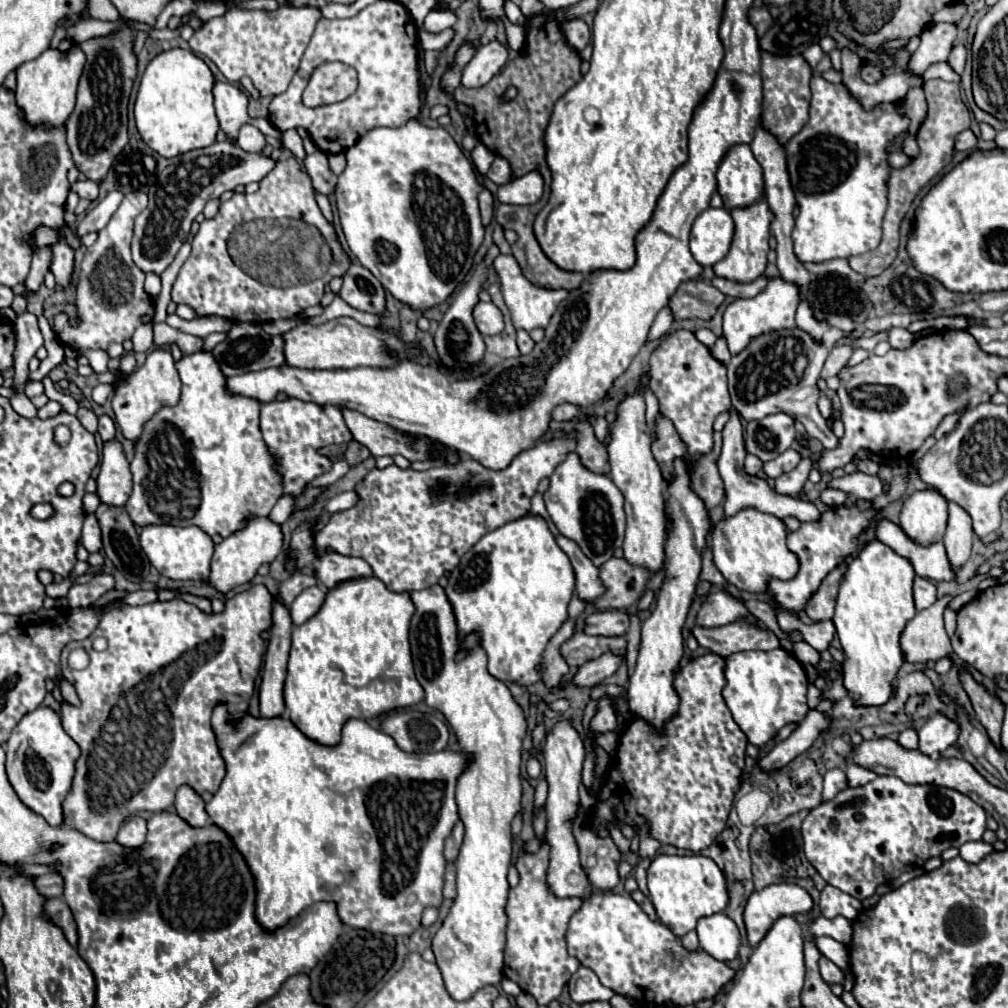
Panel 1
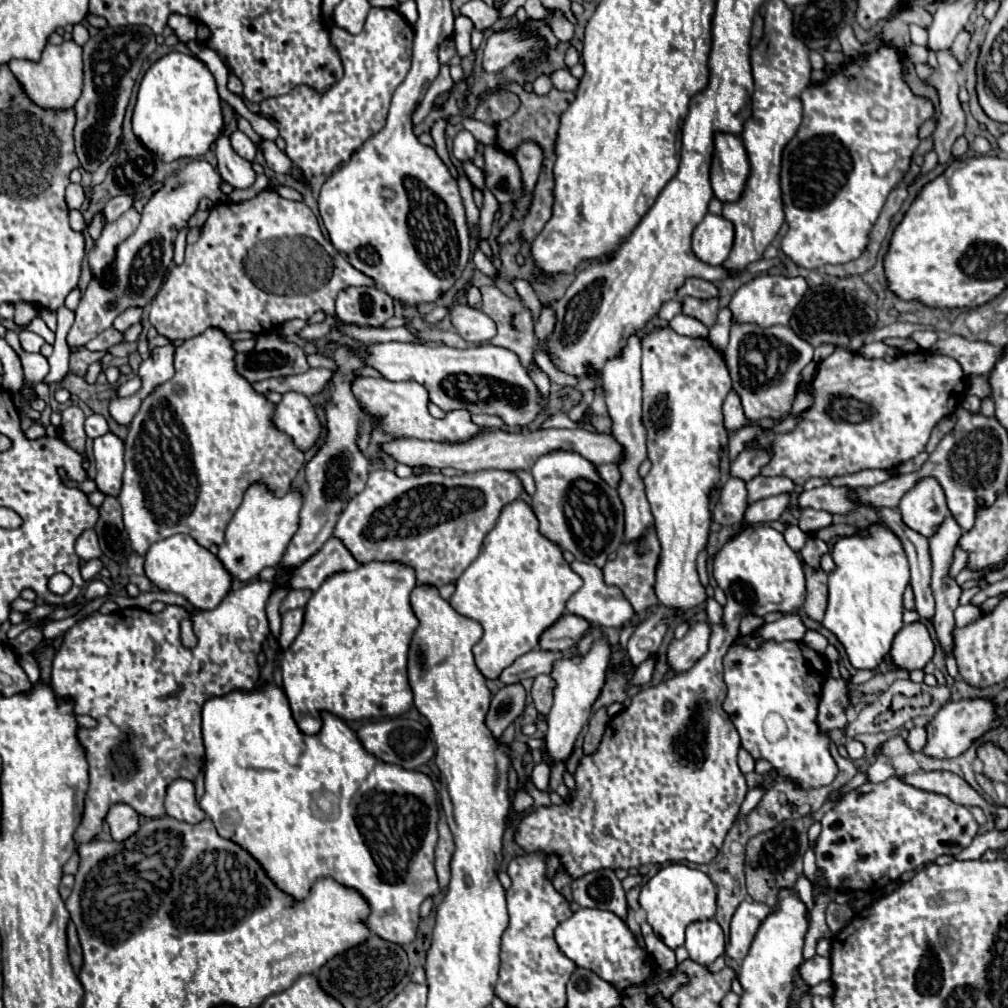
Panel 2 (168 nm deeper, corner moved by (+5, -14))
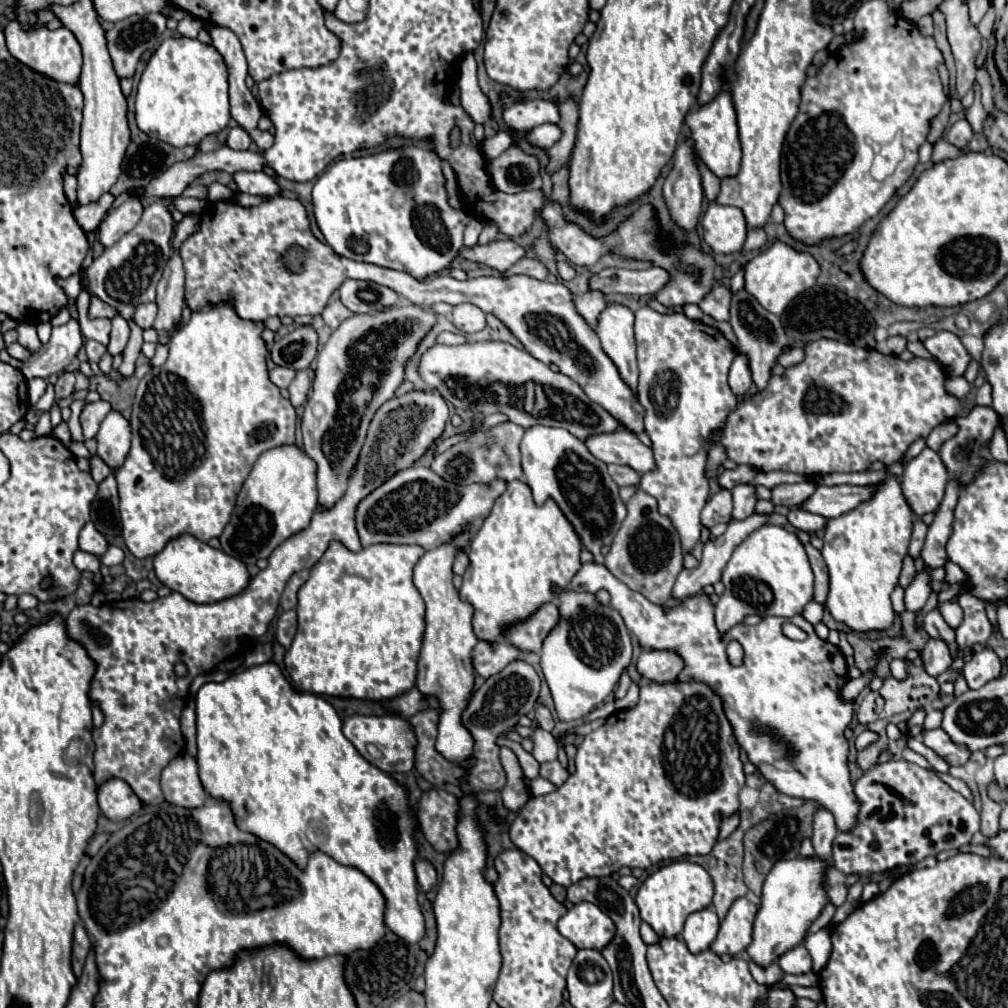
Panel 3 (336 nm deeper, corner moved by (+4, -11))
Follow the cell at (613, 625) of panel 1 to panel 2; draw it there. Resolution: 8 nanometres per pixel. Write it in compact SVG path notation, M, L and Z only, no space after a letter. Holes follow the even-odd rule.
M562 615L560 623L556 627L550 627L542 637L540 637L540 647L550 649L550 651L568 651L578 645L578 641L586 635L590 629L590 623L576 617L576 615Z

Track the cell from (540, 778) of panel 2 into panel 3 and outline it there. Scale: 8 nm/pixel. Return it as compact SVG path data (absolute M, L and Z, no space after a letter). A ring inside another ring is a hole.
M531 720L531 728L533 728L533 756L537 762L551 762L557 758L557 742L553 738L551 732L545 732L543 728L539 728L537 720Z

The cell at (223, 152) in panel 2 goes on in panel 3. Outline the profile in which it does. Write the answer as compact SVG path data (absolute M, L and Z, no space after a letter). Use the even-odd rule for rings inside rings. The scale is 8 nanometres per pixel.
M237 172L233 176L241 192L247 192L253 196L265 196L265 198L275 198L281 194L279 184L265 172Z

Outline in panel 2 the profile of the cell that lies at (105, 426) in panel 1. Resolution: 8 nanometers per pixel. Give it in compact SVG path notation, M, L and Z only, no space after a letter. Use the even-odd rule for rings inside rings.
M90 415L86 419L84 427L86 427L86 435L90 439L96 439L96 437L102 437L102 435L108 433L108 423L106 423L106 419L102 415Z

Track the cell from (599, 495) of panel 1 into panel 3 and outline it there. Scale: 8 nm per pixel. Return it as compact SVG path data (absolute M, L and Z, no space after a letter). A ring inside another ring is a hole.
M535 424L525 430L521 440L521 466L523 480L533 490L535 504L543 504L547 498L555 498L563 514L577 530L583 548L587 548L597 564L603 564L601 546L609 546L617 534L627 508L619 498L619 486L607 472L607 464L597 460L585 446L565 428L553 428Z

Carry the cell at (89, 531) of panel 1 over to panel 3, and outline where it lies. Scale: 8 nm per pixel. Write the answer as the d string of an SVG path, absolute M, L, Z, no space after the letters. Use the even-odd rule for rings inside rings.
M87 522L85 528L81 530L81 536L79 536L79 548L101 558L107 552L107 546L109 544L107 544L105 536L93 526L93 522Z

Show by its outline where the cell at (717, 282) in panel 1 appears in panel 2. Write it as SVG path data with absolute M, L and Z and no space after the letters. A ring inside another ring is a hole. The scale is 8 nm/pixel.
M688 279L688 283L678 291L678 299L682 297L698 297L698 299L718 299L718 289L708 283L708 281L702 281L702 279Z

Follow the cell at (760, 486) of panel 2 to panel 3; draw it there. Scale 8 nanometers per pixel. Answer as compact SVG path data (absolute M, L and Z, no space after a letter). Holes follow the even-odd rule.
M739 484L737 488L731 490L733 494L733 514L731 520L745 520L747 516L753 514L757 496L755 496L755 488L747 486L747 484Z

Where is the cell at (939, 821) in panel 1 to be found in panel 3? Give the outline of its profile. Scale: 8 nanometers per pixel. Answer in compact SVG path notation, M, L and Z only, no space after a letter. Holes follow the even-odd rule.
M889 760L867 770L855 782L855 796L861 800L859 822L853 832L839 832L833 840L833 866L843 874L881 874L895 866L911 866L927 856L937 856L943 850L961 848L969 844L971 836L979 830L979 812L975 806L945 784L935 770L921 768L907 760Z

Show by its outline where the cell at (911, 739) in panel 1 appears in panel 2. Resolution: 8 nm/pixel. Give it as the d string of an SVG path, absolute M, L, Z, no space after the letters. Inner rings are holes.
M912 727L906 739L906 745L910 747L910 751L920 751L920 747L924 747L924 739L926 739L926 729L924 727Z

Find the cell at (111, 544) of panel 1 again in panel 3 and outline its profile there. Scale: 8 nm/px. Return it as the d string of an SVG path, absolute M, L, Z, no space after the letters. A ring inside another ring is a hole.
M109 474L97 490L97 498L91 504L91 522L105 536L121 534L121 518L119 518L119 496L115 476Z

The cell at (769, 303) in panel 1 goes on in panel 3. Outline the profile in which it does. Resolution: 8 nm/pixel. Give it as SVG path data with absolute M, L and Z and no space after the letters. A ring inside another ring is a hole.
M777 240L769 248L759 252L753 260L749 260L745 268L745 288L749 288L749 294L755 296L763 308L781 316L789 300L793 300L797 294L809 290L815 284L819 272L819 262L809 252L799 252L789 244Z

